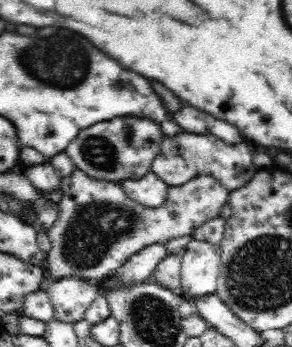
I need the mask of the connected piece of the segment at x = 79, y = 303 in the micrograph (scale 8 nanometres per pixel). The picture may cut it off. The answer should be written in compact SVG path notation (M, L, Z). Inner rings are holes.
M62 277L44 287L50 295L56 319L68 323L84 321L86 309L100 297L98 285L90 285L80 277Z

